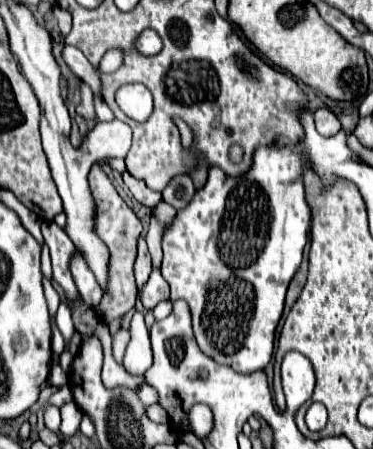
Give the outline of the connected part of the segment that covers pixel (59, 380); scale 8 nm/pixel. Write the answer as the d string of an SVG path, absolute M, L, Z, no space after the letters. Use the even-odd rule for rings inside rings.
M53 366L51 368L51 372L49 372L49 384L53 384L53 386L57 386L57 388L61 388L61 386L65 386L69 380L67 380L67 374L61 370L61 366Z

